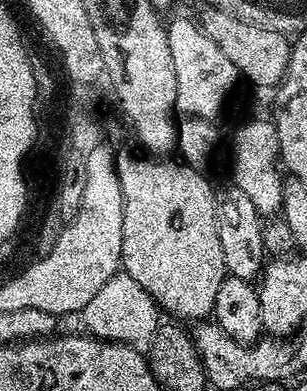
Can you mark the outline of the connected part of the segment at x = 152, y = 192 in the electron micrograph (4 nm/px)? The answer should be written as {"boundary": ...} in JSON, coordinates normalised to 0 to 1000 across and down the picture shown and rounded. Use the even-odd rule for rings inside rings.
{"boundary":[[[557,407],[498,409],[498,419],[482,409],[394,417],[384,430],[404,509],[397,691],[560,806],[550,811],[651,824],[691,808],[710,731],[736,703],[723,619],[710,619],[710,501],[691,494],[664,440],[638,450],[655,432],[599,440],[599,417],[590,430],[547,430]]]}

